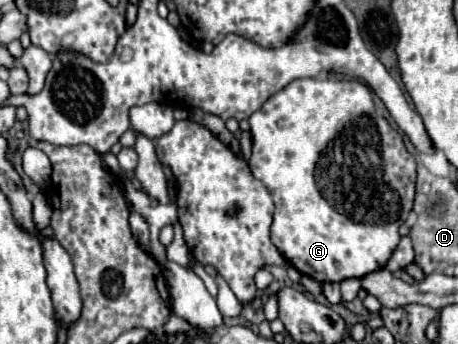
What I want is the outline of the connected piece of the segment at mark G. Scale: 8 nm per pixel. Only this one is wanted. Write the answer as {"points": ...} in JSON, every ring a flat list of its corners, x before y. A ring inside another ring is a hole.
{"points":[[295,79,289,87,281,89,277,95,269,97,261,111,253,113,251,119,251,135,253,135,253,153,249,157,251,173,267,187,275,203,275,215,271,225,271,241,281,251,281,255,303,275,313,277,315,281,343,281,349,277,365,277,377,269,383,269,389,261,393,249,399,243,399,227,405,223,415,197,415,159,405,149,401,135,387,123,387,119,375,113,371,89,359,81,337,81,337,79]]}

